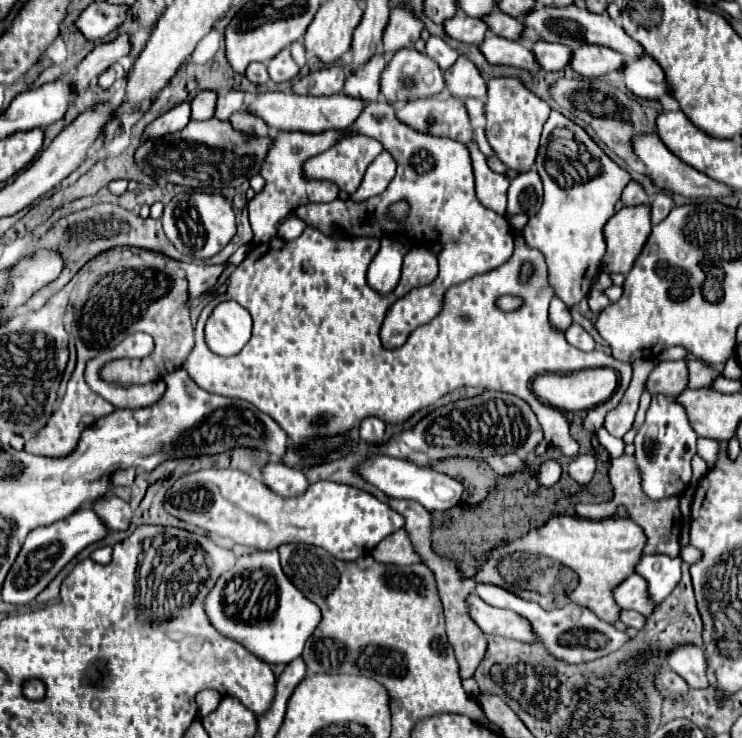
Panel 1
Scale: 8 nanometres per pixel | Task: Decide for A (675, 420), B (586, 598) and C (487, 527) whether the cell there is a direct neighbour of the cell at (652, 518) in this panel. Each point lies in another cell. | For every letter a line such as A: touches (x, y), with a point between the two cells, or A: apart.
A: touches (642, 486)
B: touches (643, 532)
C: touches (609, 479)

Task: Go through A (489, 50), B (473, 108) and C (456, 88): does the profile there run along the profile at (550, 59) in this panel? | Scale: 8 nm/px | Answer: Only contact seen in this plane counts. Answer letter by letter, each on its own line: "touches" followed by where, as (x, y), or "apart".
A: touches (535, 56)
B: apart
C: apart

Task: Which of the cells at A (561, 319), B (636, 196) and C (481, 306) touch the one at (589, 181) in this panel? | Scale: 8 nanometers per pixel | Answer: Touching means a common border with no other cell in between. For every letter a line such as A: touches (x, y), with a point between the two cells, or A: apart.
A: touches (562, 301)
B: touches (624, 188)
C: touches (544, 261)

